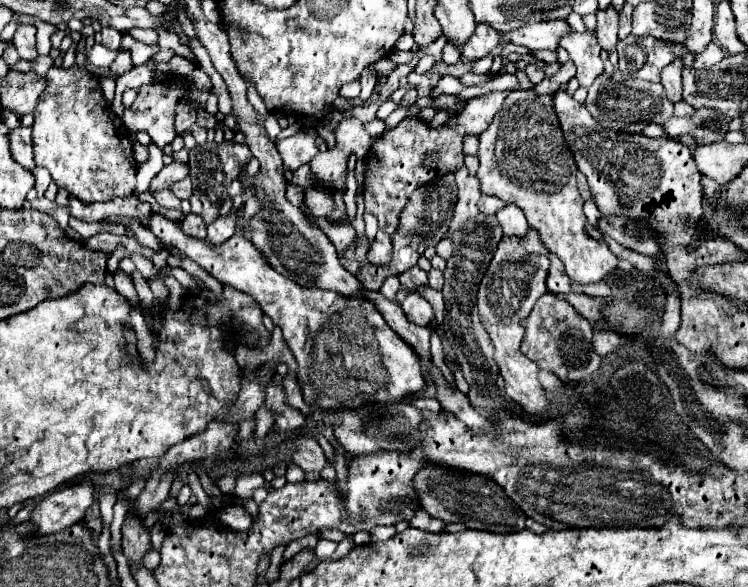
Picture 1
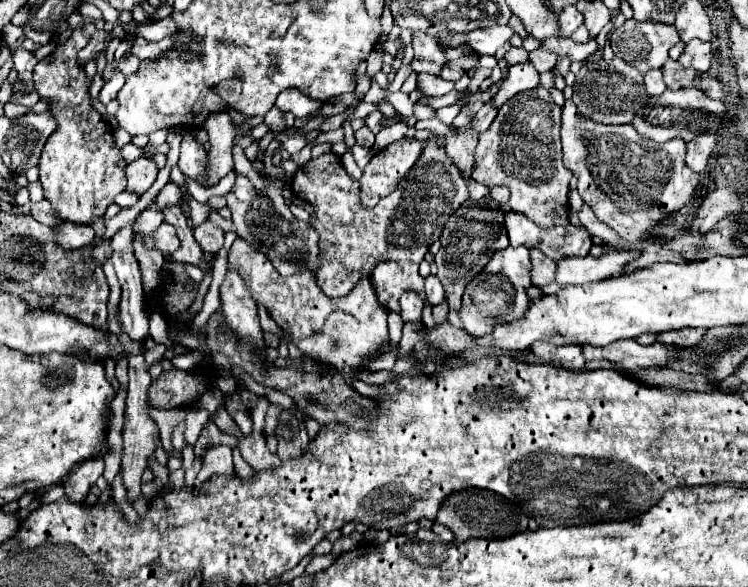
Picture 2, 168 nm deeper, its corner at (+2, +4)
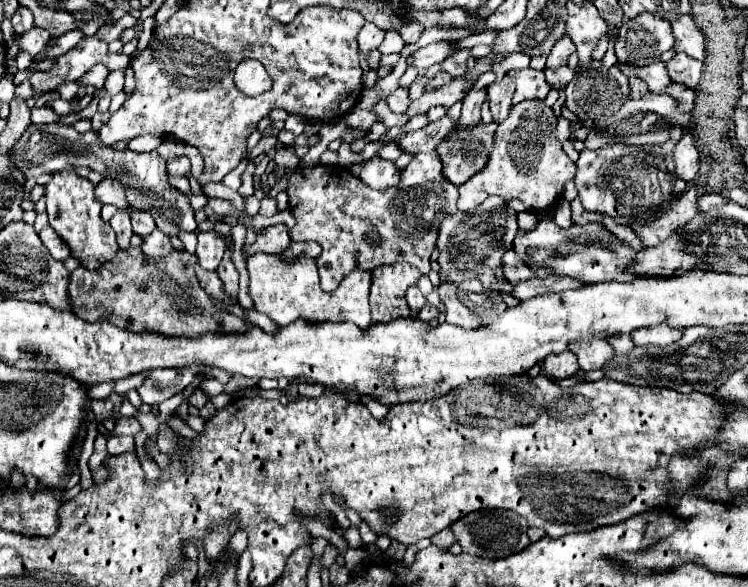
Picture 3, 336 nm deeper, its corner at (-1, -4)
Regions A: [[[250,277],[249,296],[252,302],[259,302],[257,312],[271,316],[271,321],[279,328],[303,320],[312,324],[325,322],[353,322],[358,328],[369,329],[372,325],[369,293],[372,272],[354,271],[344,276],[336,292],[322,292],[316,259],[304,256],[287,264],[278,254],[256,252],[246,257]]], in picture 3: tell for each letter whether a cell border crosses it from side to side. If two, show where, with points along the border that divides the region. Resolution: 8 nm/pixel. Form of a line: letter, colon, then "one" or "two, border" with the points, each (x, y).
A: one

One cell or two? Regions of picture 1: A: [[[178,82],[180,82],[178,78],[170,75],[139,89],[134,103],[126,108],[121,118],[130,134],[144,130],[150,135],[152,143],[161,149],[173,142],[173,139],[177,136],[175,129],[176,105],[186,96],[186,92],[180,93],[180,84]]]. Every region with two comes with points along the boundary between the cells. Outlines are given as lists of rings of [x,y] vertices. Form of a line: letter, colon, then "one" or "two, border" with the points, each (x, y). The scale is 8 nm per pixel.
A: one

